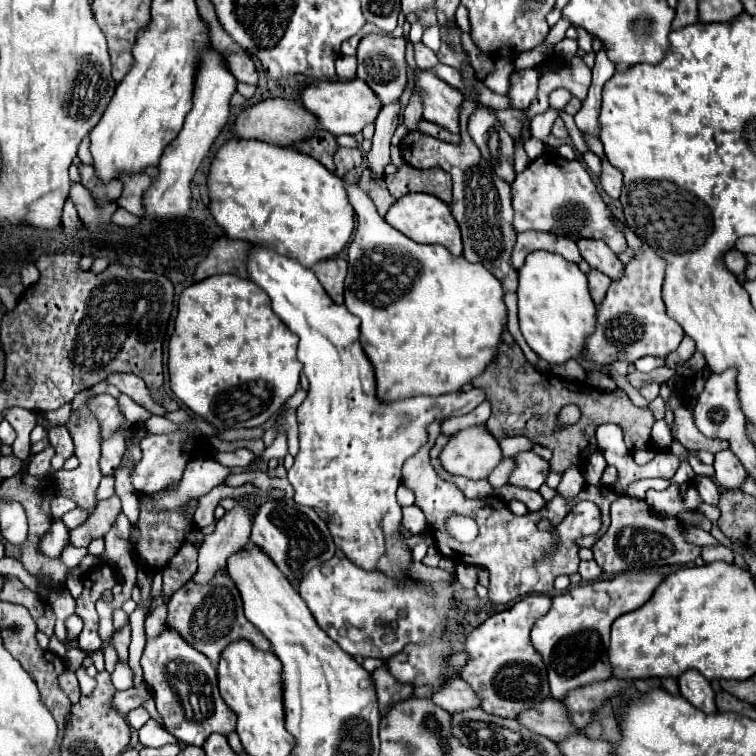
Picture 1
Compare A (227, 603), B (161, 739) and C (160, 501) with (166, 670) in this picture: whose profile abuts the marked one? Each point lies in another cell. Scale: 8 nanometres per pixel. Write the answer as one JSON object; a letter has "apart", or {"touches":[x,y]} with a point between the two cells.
{"A":{"touches":[191,645]},"B":{"touches":[169,732]},"C":"apart"}

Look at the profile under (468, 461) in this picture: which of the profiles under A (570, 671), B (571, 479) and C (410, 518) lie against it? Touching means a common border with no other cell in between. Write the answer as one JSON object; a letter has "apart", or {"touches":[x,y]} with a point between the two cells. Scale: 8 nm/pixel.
{"A":"apart","B":"apart","C":"apart"}

